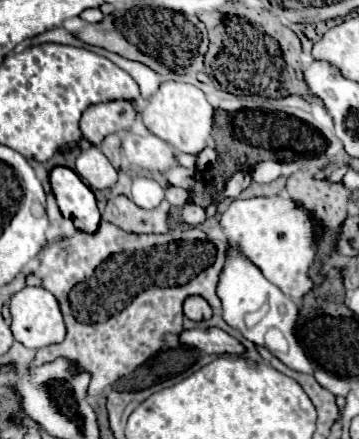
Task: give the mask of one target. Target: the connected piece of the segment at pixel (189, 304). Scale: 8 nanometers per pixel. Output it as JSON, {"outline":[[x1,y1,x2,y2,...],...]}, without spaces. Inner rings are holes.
{"outline":[[187,297,183,303,183,311,185,311,185,317,193,321,203,321,213,317,213,311,203,297]]}

